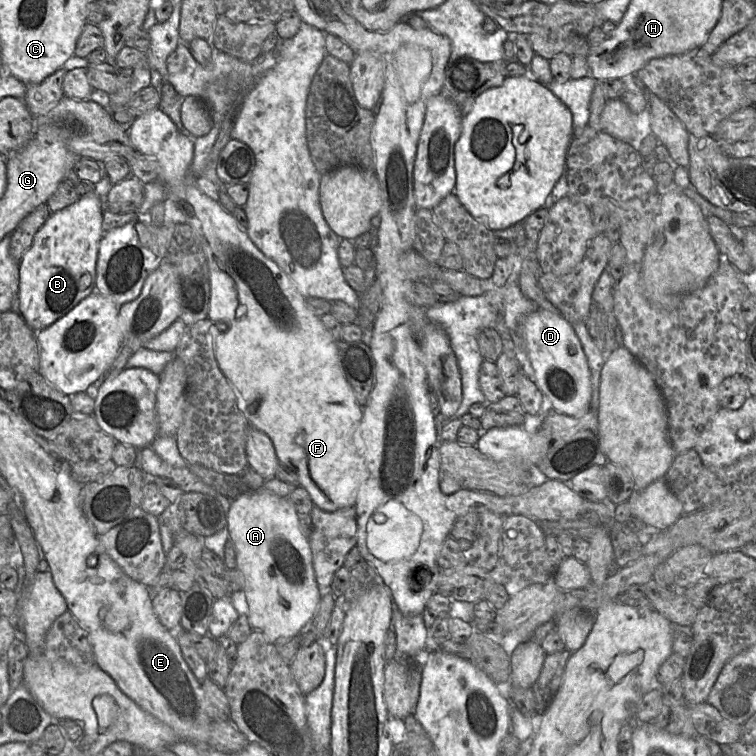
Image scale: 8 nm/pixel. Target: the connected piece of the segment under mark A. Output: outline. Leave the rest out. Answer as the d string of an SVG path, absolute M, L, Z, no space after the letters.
M260 489L253 492L246 492L232 500L227 516L227 529L229 539L233 542L236 553L236 568L241 572L244 578L244 587L242 589L242 600L244 601L246 608L246 615L253 631L262 632L266 638L273 642L283 642L291 637L297 636L301 629L313 618L319 601L320 591L316 582L314 567L312 563L312 552L308 538L305 537L300 529L299 514L295 510L292 502L287 497L280 497L275 493Z

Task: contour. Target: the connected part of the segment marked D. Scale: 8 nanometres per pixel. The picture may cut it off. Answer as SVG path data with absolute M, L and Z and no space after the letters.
M536 308L524 318L520 337L533 369L534 383L549 398L552 408L567 415L586 411L591 400L590 370L572 324L559 312Z

